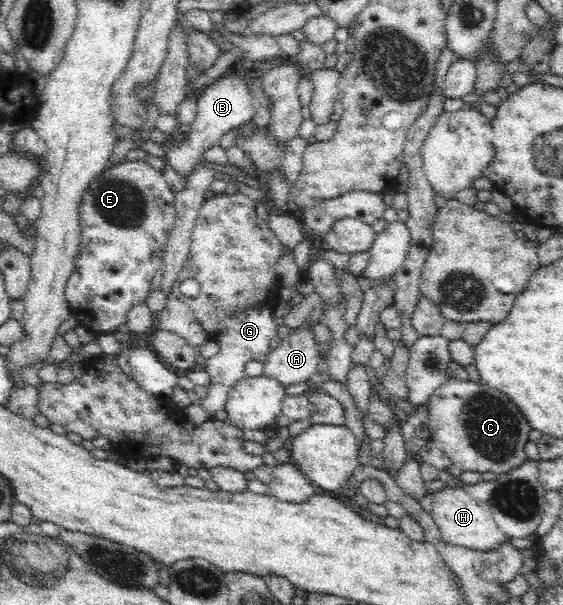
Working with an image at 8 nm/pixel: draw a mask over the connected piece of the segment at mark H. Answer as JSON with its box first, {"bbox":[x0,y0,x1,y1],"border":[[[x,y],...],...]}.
{"bbox":[429,486,509,551],"border":[[[447,486],[431,494],[432,509],[429,514],[439,528],[442,538],[458,548],[467,548],[475,551],[493,551],[503,545],[509,538],[496,524],[489,505],[478,502],[469,492],[462,488]]]}

